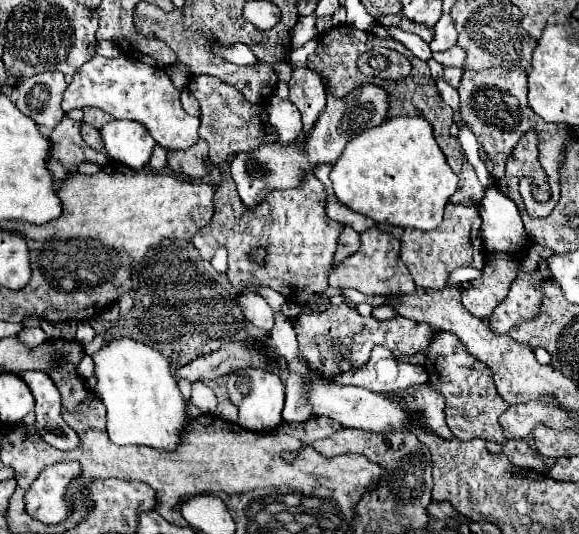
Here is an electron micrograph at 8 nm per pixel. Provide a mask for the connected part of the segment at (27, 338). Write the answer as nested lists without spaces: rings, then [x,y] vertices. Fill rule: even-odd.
[[[23,328],[23,330],[17,334],[17,338],[19,338],[27,348],[35,348],[35,346],[43,344],[43,340],[47,340],[47,338],[45,338],[45,332],[43,332],[41,328]]]

